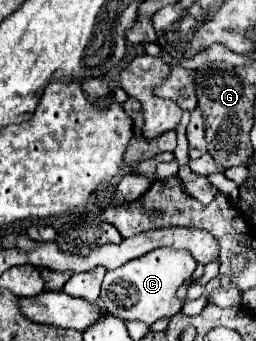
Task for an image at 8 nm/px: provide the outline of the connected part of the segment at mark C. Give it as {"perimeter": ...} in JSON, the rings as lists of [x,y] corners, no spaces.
{"perimeter":[[[158,248],[146,256],[134,258],[116,270],[108,270],[102,282],[100,300],[104,308],[120,320],[140,320],[154,324],[156,320],[172,318],[182,310],[182,300],[176,296],[176,290],[192,278],[198,262],[188,250]]]}

